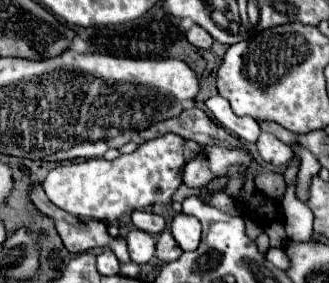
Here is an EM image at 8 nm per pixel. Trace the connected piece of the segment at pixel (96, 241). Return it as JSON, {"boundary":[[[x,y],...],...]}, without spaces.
{"boundary":[[[38,186],[32,190],[32,202],[36,204],[36,208],[42,214],[46,214],[54,220],[56,230],[58,230],[58,234],[60,234],[68,252],[82,254],[82,252],[88,252],[92,248],[110,248],[120,262],[130,260],[126,240],[124,238],[112,238],[108,234],[104,222],[80,220],[80,218],[60,210],[58,206],[48,202],[44,190],[38,188]]]}

